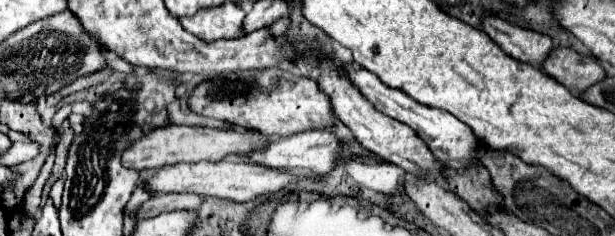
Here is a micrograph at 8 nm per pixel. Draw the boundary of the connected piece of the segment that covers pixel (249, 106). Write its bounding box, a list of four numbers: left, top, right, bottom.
[189,68,333,138]

